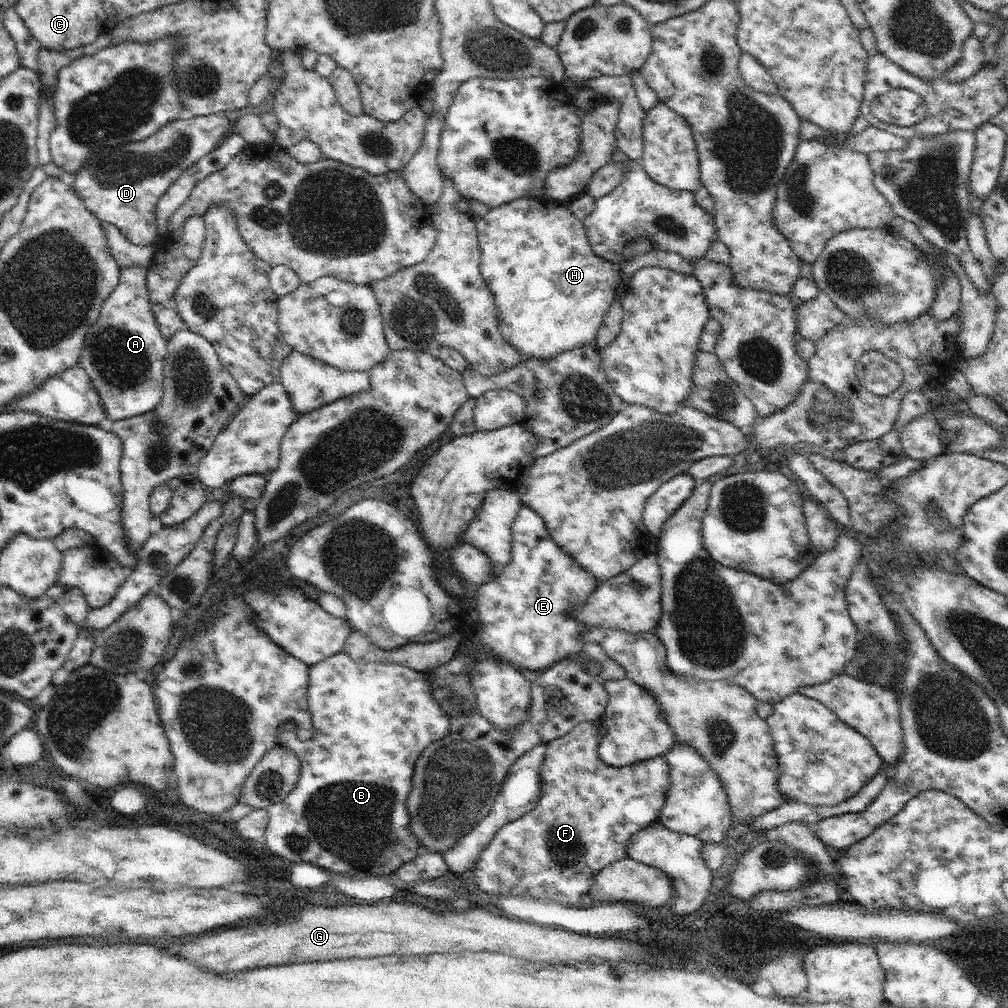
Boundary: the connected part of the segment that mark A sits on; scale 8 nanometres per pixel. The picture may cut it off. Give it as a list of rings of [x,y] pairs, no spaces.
[[[132,266],[122,270],[118,286],[102,306],[101,314],[88,330],[78,365],[98,392],[106,418],[117,422],[153,410],[162,399],[167,340],[162,337],[156,311],[147,290],[148,268]]]

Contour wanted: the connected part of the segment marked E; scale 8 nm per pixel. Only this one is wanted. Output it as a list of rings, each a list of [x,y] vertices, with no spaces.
[[[520,504],[512,532],[512,562],[508,570],[504,570],[502,576],[498,576],[496,580],[483,585],[478,590],[478,596],[474,599],[474,607],[478,610],[480,622],[478,622],[478,628],[475,629],[475,634],[470,634],[468,642],[476,646],[484,646],[492,652],[494,658],[500,658],[518,669],[522,668],[530,672],[546,670],[554,662],[560,662],[560,660],[568,660],[568,658],[576,660],[576,656],[580,658],[580,654],[584,654],[580,636],[587,626],[578,624],[566,612],[570,608],[580,608],[585,598],[597,588],[598,580],[594,578],[594,574],[584,572],[580,568],[580,562],[570,558],[572,554],[564,552],[556,544],[556,540],[552,538],[552,534],[548,534],[546,524],[540,518],[540,514],[536,514],[536,510]]]

